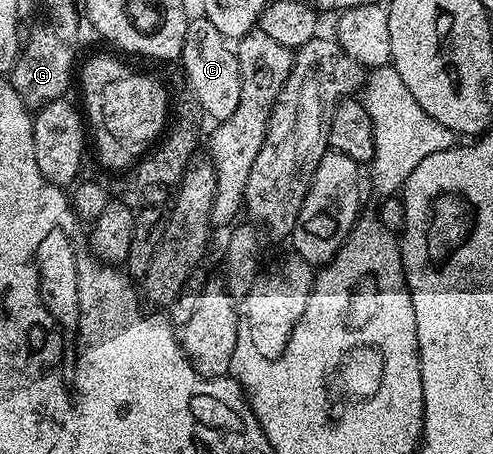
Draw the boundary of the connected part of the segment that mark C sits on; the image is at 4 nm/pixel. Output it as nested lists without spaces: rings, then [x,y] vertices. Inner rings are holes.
[[[205,16],[197,17],[191,17],[187,21],[180,65],[186,73],[186,82],[190,85],[195,100],[202,105],[203,112],[214,118],[215,123],[219,123],[228,120],[228,116],[236,112],[236,104],[240,104],[238,55],[221,30],[216,28],[216,24],[212,24],[212,20]]]

